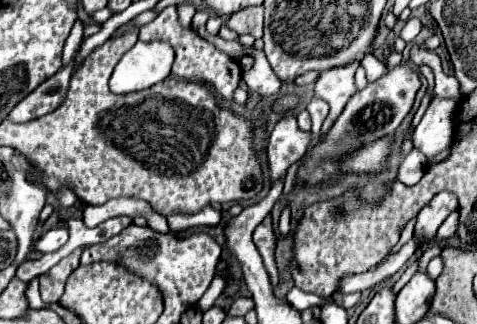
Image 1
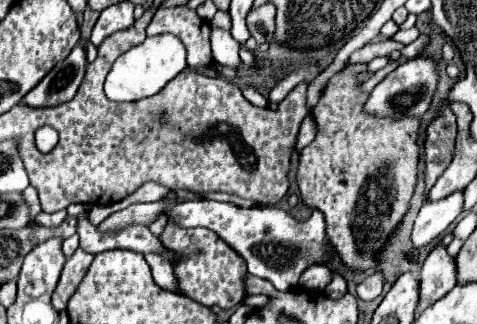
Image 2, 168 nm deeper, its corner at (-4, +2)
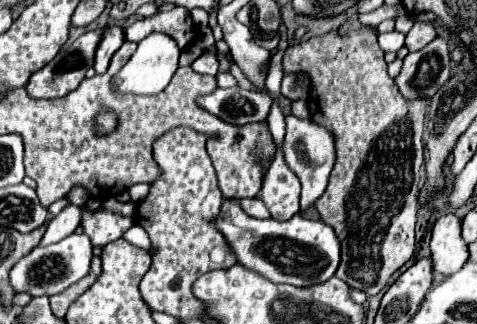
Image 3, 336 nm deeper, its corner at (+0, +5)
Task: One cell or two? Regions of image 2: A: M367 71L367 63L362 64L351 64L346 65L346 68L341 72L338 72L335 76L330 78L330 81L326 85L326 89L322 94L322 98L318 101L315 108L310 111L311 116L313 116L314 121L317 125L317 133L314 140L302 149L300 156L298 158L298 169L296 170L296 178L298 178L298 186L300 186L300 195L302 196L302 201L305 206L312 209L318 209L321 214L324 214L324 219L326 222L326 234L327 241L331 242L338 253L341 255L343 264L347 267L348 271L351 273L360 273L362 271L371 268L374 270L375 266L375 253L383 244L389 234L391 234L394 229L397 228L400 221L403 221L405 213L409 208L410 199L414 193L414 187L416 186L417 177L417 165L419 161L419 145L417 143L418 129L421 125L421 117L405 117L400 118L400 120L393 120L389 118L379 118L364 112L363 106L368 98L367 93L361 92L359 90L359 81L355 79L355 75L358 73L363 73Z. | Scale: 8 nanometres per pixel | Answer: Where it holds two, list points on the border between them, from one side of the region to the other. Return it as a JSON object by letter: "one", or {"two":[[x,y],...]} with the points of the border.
{"A":"one"}

